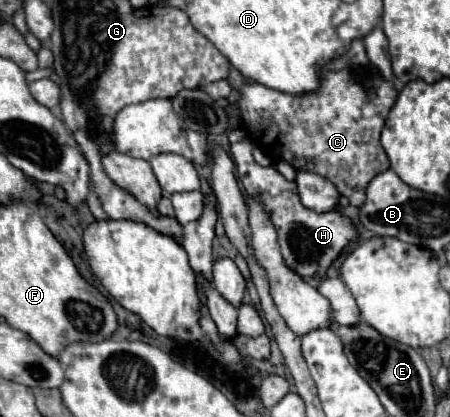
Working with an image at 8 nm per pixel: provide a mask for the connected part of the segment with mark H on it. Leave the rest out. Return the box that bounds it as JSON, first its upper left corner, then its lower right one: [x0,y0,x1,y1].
[231,139,357,277]

